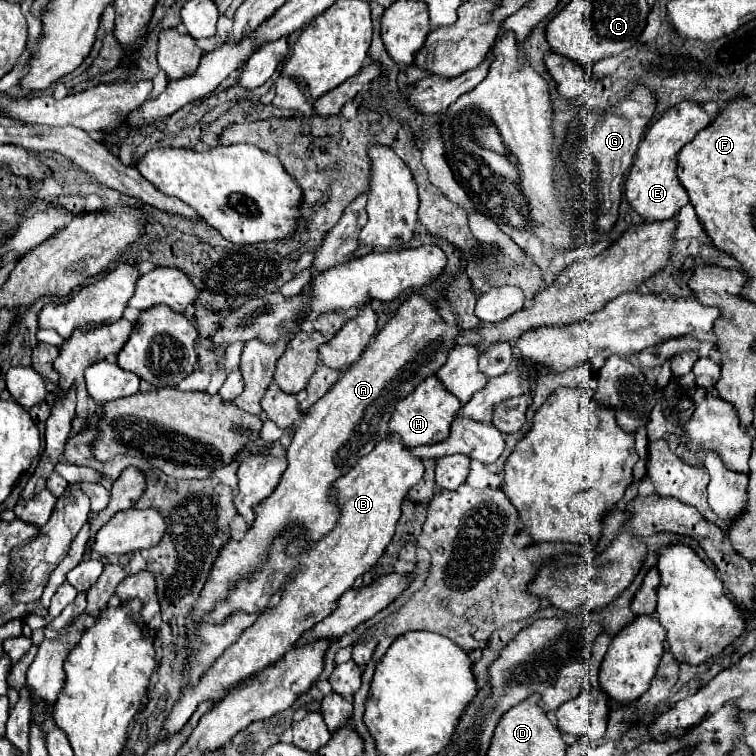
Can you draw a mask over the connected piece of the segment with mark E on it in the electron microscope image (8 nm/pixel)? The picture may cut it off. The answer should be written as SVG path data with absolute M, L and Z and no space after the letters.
M683 101L673 109L665 111L659 121L655 121L639 143L633 165L623 183L625 201L631 205L635 213L639 213L647 221L667 221L671 219L683 205L689 203L687 191L677 179L677 153L683 145L693 141L693 137L711 123L711 115L707 115L697 103Z

